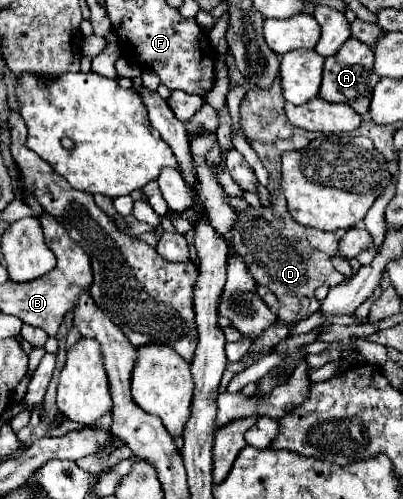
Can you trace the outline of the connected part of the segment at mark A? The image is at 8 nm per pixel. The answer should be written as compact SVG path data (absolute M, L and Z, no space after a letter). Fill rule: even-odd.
M349 38L335 56L325 58L325 72L319 96L327 102L343 102L349 104L357 114L365 114L371 102L371 92L379 82L379 76L373 70L373 50L357 38Z

